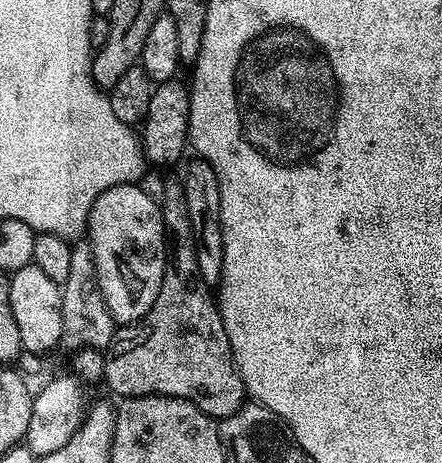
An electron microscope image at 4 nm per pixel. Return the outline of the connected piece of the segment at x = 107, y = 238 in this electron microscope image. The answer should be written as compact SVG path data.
M118 184L101 193L93 202L85 229L91 241L101 294L119 326L143 319L161 289L166 266L166 234L160 201L139 187L143 186Z

